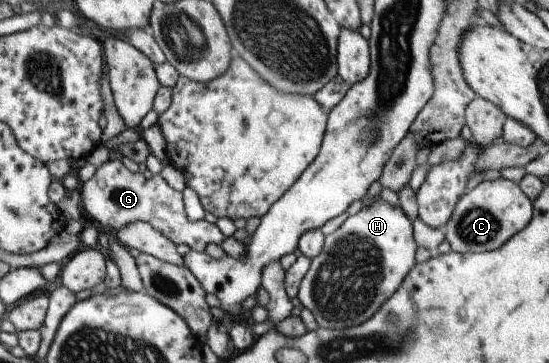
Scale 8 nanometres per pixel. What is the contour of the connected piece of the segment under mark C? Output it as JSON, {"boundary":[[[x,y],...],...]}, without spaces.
{"boundary":[[[505,178],[494,180],[483,180],[465,192],[455,203],[450,219],[444,225],[444,239],[450,245],[451,251],[455,253],[488,252],[503,245],[513,233],[523,229],[533,213],[532,201],[522,192],[522,189],[515,182]]]}

